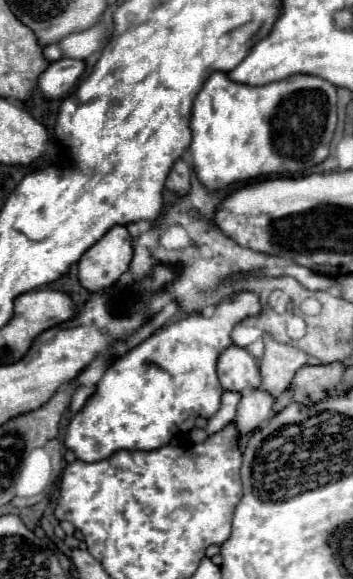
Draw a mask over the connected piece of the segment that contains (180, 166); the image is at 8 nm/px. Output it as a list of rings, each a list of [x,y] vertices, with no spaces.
[[[178,159],[172,165],[172,169],[166,177],[166,189],[174,191],[178,195],[184,195],[190,191],[190,167],[182,159]]]

